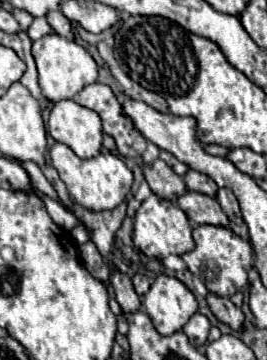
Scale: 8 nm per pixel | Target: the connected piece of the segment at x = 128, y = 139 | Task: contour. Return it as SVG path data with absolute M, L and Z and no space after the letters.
M91 83L77 95L77 101L99 113L103 121L103 131L115 139L121 155L131 159L141 157L147 141L139 131L135 131L131 119L123 115L123 107L109 85Z

